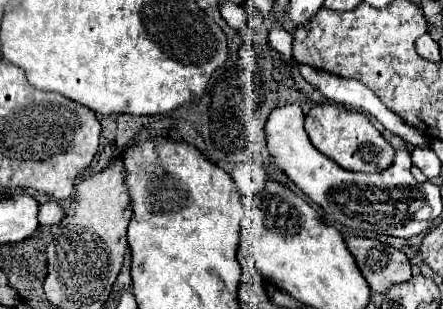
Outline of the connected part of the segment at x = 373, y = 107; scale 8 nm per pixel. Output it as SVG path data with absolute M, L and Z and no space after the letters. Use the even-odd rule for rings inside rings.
M299 66L299 70L301 70L301 76L303 76L309 84L317 86L329 100L371 114L371 116L377 118L389 132L393 132L393 134L397 134L399 138L403 138L405 144L411 144L411 146L425 146L425 144L427 144L427 138L425 138L417 128L405 124L399 116L395 116L395 114L393 114L393 112L391 112L391 110L389 110L389 108L387 108L387 106L385 106L385 104L383 104L383 102L381 102L367 86L365 86L365 84L355 82L355 80L349 80L349 78L337 78L335 74L329 74L329 72L325 72L325 70L315 70L315 68L311 68L311 66Z

